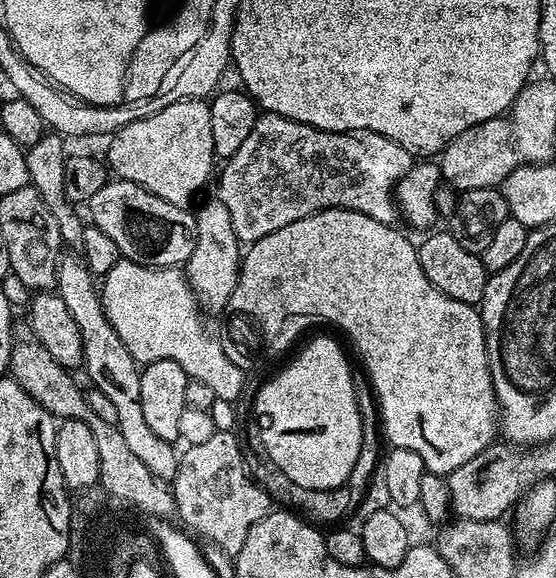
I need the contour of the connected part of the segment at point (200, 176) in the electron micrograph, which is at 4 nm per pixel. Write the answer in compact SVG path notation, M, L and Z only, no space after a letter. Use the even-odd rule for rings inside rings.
M206 99L171 100L164 103L157 114L149 114L149 118L137 118L137 122L129 122L129 126L121 126L110 137L111 145L107 148L105 163L120 180L128 180L169 202L178 208L187 208L190 200L207 184L207 179L216 171L217 157L213 146L213 122L211 106Z

